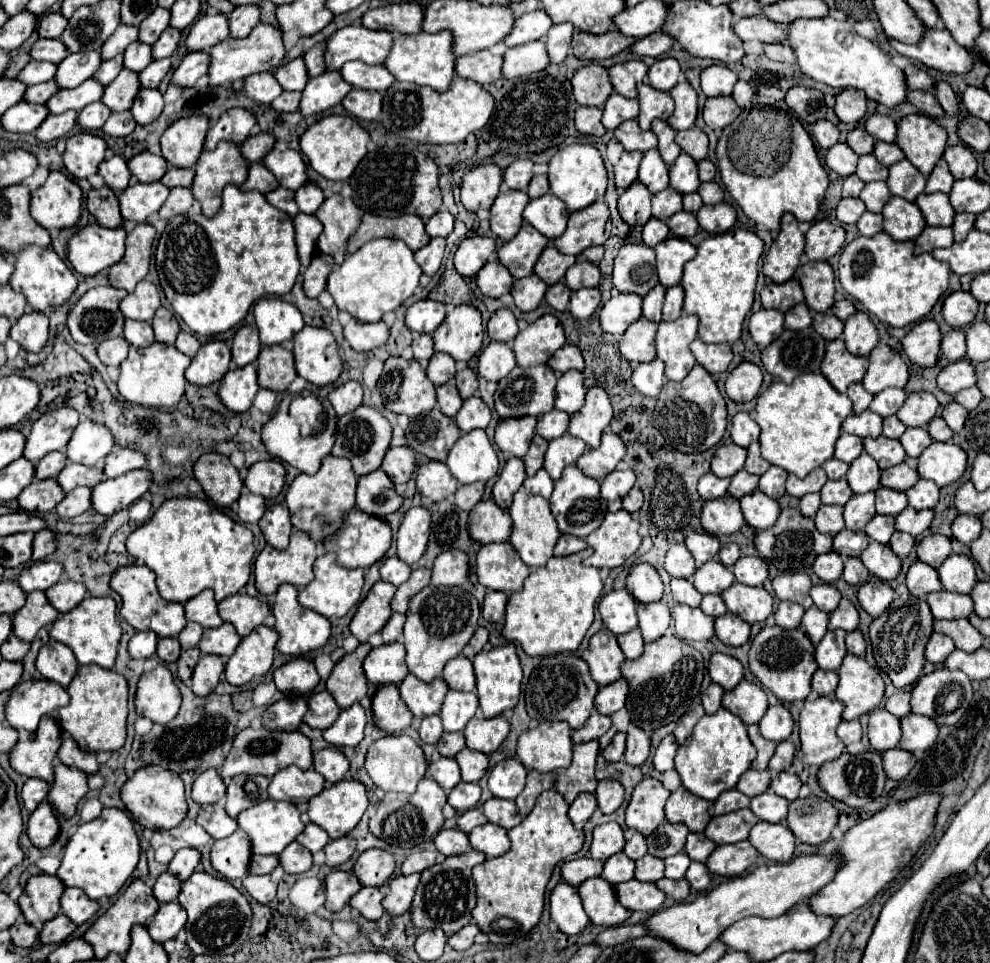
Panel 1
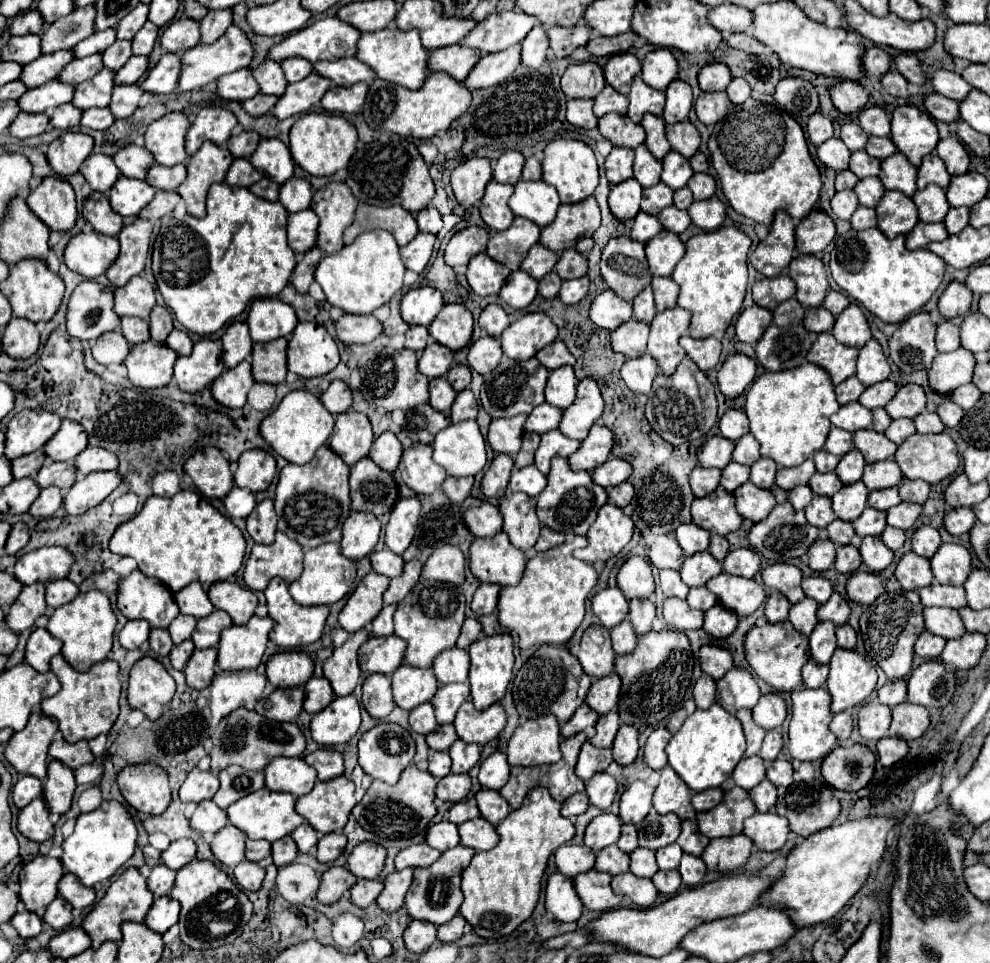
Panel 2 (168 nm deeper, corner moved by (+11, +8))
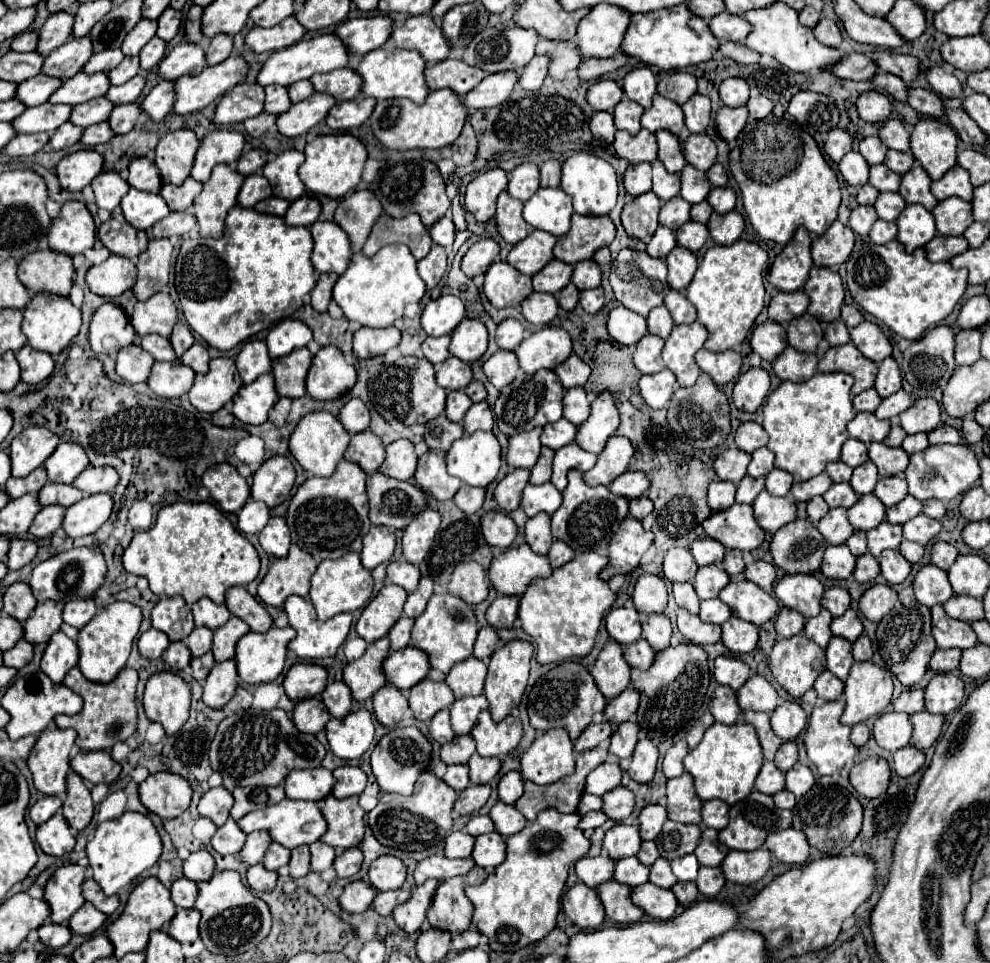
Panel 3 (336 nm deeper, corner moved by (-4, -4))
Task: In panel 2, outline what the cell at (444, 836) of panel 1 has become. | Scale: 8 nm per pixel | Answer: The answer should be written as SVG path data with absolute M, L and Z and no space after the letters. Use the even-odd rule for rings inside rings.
M442 820L438 824L432 824L426 832L426 842L432 846L432 848L438 848L440 852L448 850L448 848L454 848L458 846L458 826L448 822L448 820Z

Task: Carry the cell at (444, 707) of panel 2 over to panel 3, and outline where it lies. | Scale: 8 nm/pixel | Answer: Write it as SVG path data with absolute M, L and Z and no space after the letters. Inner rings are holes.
M471 696L471 698L459 698L453 702L451 710L451 726L455 734L469 734L471 728L477 722L477 714L481 710L487 710L487 698L485 696Z

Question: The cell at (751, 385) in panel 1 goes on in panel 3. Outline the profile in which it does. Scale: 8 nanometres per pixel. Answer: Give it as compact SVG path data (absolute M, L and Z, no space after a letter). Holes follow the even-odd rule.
M751 368L739 376L733 388L733 404L737 410L755 412L769 394L769 374L763 368Z

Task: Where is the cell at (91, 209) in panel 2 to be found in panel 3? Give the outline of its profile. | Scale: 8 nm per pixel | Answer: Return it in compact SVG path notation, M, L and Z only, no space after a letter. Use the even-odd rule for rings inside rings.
M121 214L111 216L107 222L101 224L99 240L109 252L129 260L135 260L141 252L147 250L147 244L149 244L147 232L139 232L131 228Z

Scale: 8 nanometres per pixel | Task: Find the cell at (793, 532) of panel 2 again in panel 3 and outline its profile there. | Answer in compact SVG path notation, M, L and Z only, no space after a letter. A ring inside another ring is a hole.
M793 520L791 524L787 524L785 528L779 528L773 534L769 550L771 550L775 566L785 570L787 574L797 574L797 572L813 574L821 568L825 548L827 548L827 542L825 542L823 534L811 524L811 520Z

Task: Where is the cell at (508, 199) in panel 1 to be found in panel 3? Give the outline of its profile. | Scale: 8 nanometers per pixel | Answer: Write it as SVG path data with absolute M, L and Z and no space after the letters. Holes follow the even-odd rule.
M501 192L497 198L497 230L501 238L509 244L521 242L529 234L529 226L521 216L523 202L511 198L507 192Z

